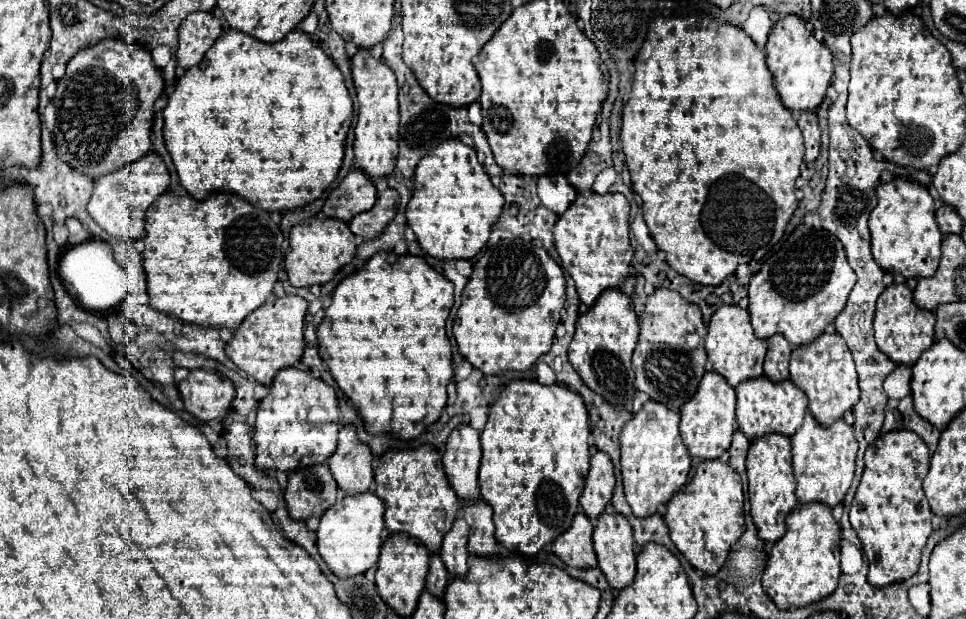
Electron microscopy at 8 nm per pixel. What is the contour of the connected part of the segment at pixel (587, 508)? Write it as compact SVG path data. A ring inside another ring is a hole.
M594 452L590 458L590 470L584 480L584 490L580 494L580 506L588 518L596 518L612 498L616 478L612 460L606 452Z

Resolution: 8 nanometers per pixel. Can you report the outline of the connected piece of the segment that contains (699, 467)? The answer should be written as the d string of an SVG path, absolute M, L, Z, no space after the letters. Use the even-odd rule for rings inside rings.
M698 460L692 468L688 484L684 484L666 504L664 522L670 538L684 558L706 574L716 574L730 548L744 534L744 494L738 472L720 460Z

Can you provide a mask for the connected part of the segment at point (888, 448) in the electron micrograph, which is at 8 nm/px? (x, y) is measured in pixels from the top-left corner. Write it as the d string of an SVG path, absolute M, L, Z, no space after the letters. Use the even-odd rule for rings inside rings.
M892 430L892 432L886 432L884 436L876 438L876 440L866 448L866 454L864 454L864 474L862 474L860 486L858 486L858 490L856 490L856 498L854 498L854 502L852 502L852 508L850 508L850 524L852 524L852 528L856 530L856 534L858 534L860 542L862 542L864 556L868 558L868 564L870 564L868 582L870 582L872 586L878 586L878 588L880 588L880 586L884 586L884 584L894 584L894 582L906 580L906 578L914 576L916 570L918 570L918 566L920 566L920 552L922 552L922 548L924 548L928 536L930 536L933 531L932 522L930 522L930 520L932 520L934 515L938 516L938 514L934 514L934 512L930 510L930 504L928 504L926 492L924 492L924 478L926 478L926 474L928 474L928 470L930 470L930 460L932 460L932 455L930 455L928 446L924 444L924 440L920 440L918 434L914 434L914 432L910 432L910 430Z

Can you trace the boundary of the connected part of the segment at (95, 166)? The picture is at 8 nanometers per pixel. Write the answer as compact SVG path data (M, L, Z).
M104 38L92 48L70 58L66 74L58 80L54 96L56 128L54 144L58 158L98 178L120 170L150 152L154 102L162 94L164 80L150 52L140 44Z

